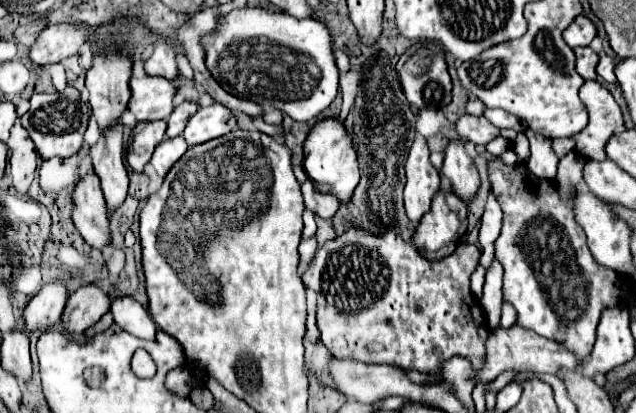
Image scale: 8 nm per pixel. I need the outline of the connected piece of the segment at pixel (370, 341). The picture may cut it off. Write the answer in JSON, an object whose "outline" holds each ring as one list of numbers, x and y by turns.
{"outline":[[349,229,341,237,325,241,303,273,305,287,317,293,317,325,323,345,333,357,353,357,367,365,387,363,419,373,437,373,445,361,459,355,469,359,477,373,485,365,485,341,489,337,485,311,469,289,469,277,477,269,479,257,481,251,475,245,459,243,449,257,431,261,391,229,381,235]]}

